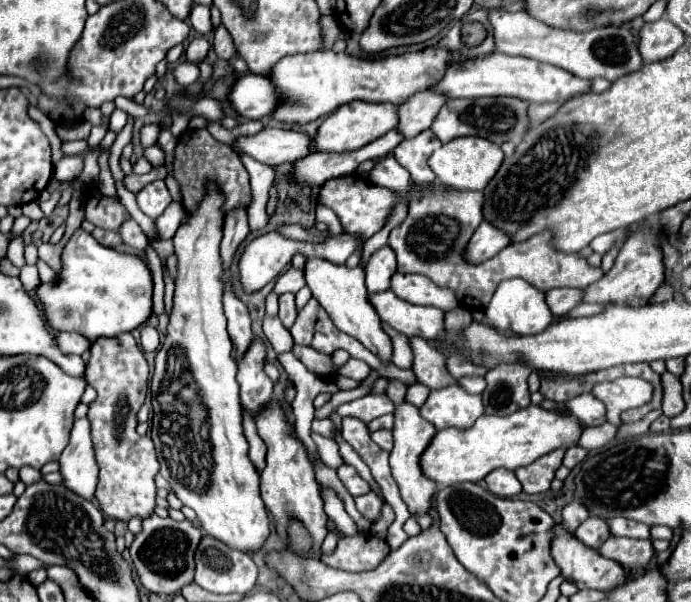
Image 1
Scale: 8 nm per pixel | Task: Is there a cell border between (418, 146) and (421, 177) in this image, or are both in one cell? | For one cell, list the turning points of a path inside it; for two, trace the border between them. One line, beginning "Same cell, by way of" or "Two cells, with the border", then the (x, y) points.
Same cell, by way of (413, 162)

